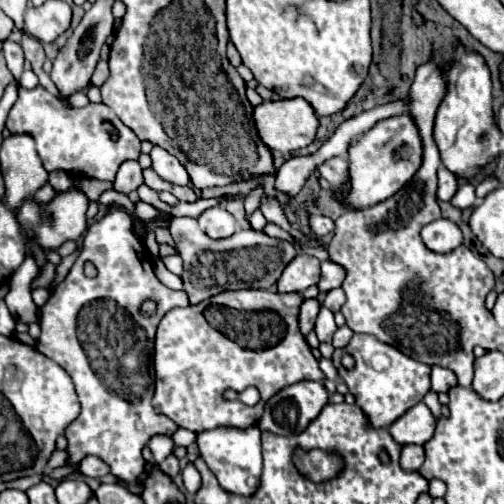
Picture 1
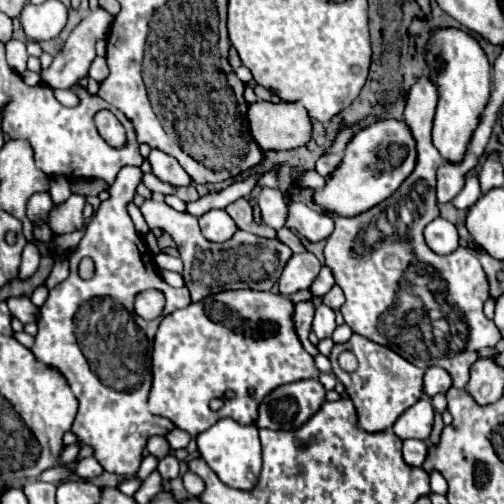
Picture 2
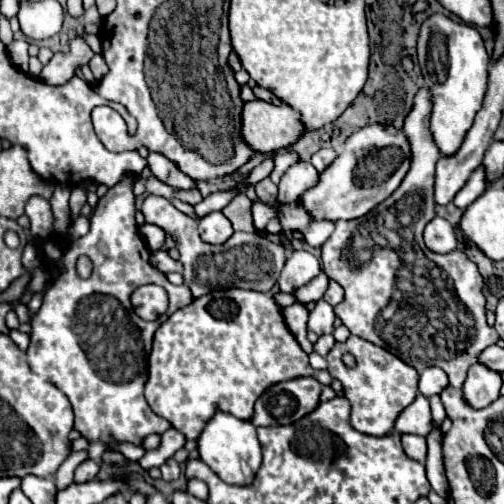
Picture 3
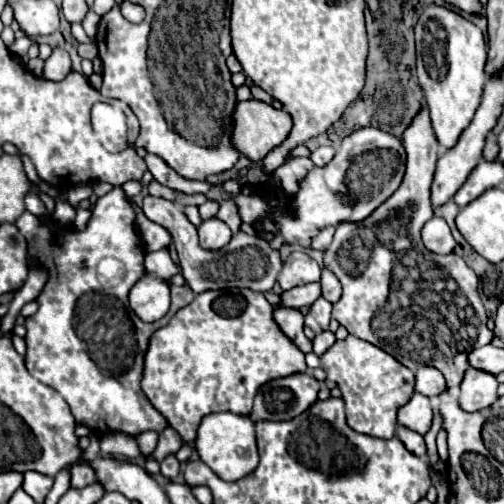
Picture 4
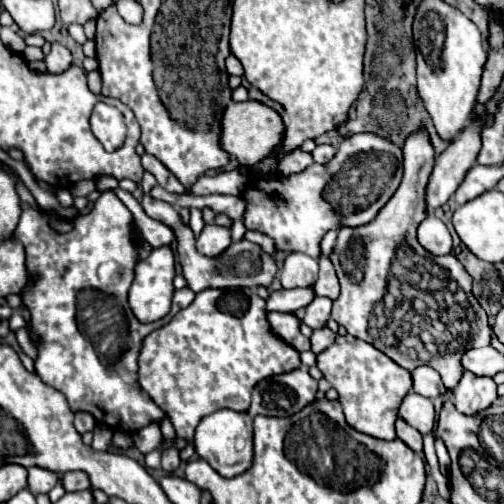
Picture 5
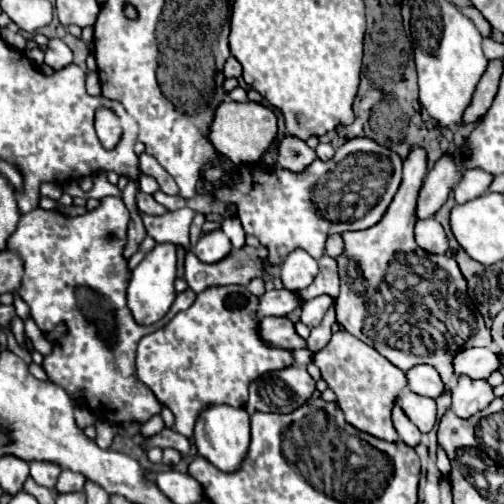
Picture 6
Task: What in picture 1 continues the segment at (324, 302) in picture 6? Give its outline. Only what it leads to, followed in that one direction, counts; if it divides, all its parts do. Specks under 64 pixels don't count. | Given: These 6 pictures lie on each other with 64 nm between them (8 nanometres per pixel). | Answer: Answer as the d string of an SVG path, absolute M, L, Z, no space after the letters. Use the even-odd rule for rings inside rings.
M322 308L318 314L318 320L316 320L316 328L314 328L314 332L318 334L318 340L320 342L332 342L336 328L338 326L334 322L334 314L328 312L328 308Z

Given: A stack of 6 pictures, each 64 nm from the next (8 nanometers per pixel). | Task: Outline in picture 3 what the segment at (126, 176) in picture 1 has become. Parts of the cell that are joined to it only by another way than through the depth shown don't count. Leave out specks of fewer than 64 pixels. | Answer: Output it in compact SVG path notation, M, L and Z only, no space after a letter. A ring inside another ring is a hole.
M126 172L124 180L112 186L108 194L98 200L96 212L90 218L90 232L78 238L74 244L66 242L66 250L64 246L60 250L60 246L56 246L52 240L42 244L44 256L54 264L54 268L58 268L60 276L50 282L50 288L46 288L44 302L30 322L32 324L30 334L32 342L28 348L30 368L38 376L54 382L70 398L76 416L74 428L88 442L106 444L102 462L108 466L128 464L126 456L114 450L114 446L118 446L120 442L140 446L146 436L162 434L168 428L172 428L168 420L156 416L150 410L144 398L146 384L144 362L152 348L152 336L158 330L158 326L170 314L188 306L194 300L186 284L182 286L170 284L166 276L150 264L150 250L138 236L138 226L134 220L136 208L132 186L136 180L138 180L136 174ZM78 256L88 256L94 262L94 272L88 280L82 280L76 274ZM104 262L120 262L120 272L114 280L104 280L100 276L100 266ZM144 284L170 286L170 306L164 318L156 322L144 322L142 318L132 314L134 310L130 306L130 294Z

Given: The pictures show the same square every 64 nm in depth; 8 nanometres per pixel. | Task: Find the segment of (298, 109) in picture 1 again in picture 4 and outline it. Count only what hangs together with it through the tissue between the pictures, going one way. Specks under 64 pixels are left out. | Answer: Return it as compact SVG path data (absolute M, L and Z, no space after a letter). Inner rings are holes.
M252 98L236 106L232 142L250 160L262 160L288 138L290 130L292 118L286 110L276 110Z

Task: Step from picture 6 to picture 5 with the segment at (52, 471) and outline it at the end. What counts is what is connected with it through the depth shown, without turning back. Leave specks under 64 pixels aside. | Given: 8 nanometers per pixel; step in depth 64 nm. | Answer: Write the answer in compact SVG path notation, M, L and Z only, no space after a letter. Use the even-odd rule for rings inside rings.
M28 468L28 490L38 496L46 494L58 482L56 472L44 472L44 468Z

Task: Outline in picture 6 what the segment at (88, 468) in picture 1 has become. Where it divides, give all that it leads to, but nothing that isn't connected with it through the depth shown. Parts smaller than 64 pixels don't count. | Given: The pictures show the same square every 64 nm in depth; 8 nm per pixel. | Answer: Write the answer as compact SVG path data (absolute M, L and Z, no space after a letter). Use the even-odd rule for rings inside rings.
M62 472L60 478L58 478L58 484L56 484L56 490L60 494L64 494L64 492L78 492L78 490L84 488L84 484L86 484L86 480L78 472Z

